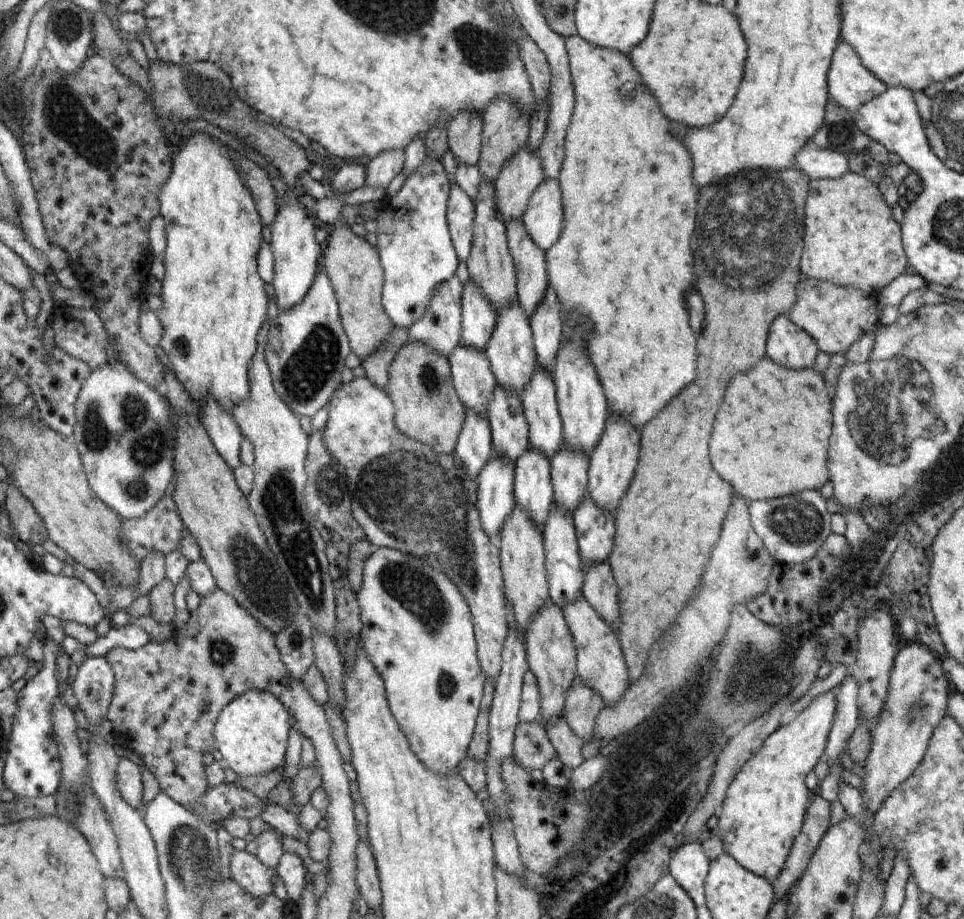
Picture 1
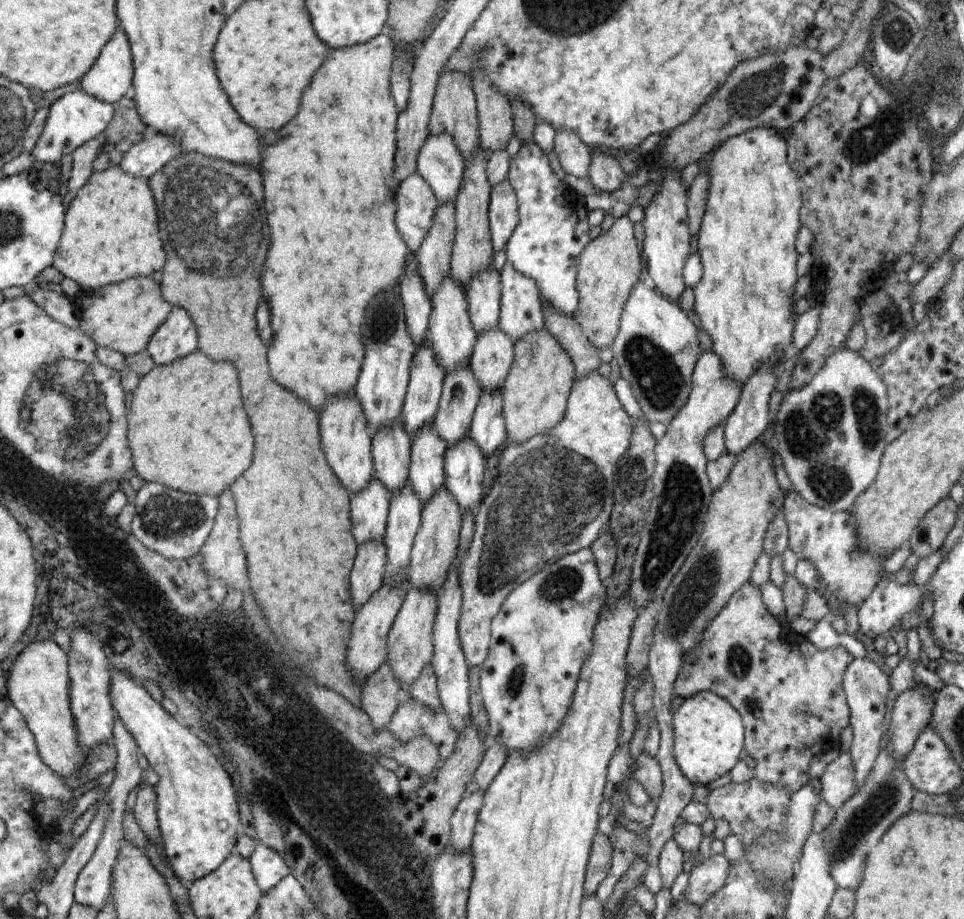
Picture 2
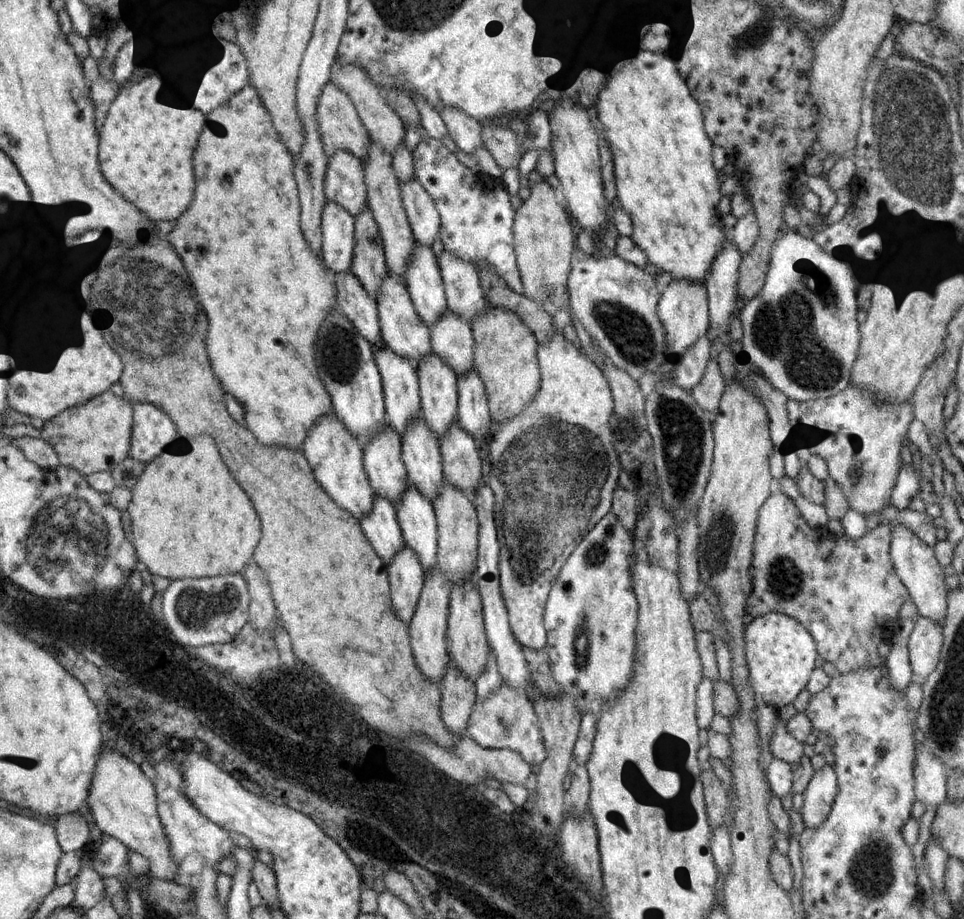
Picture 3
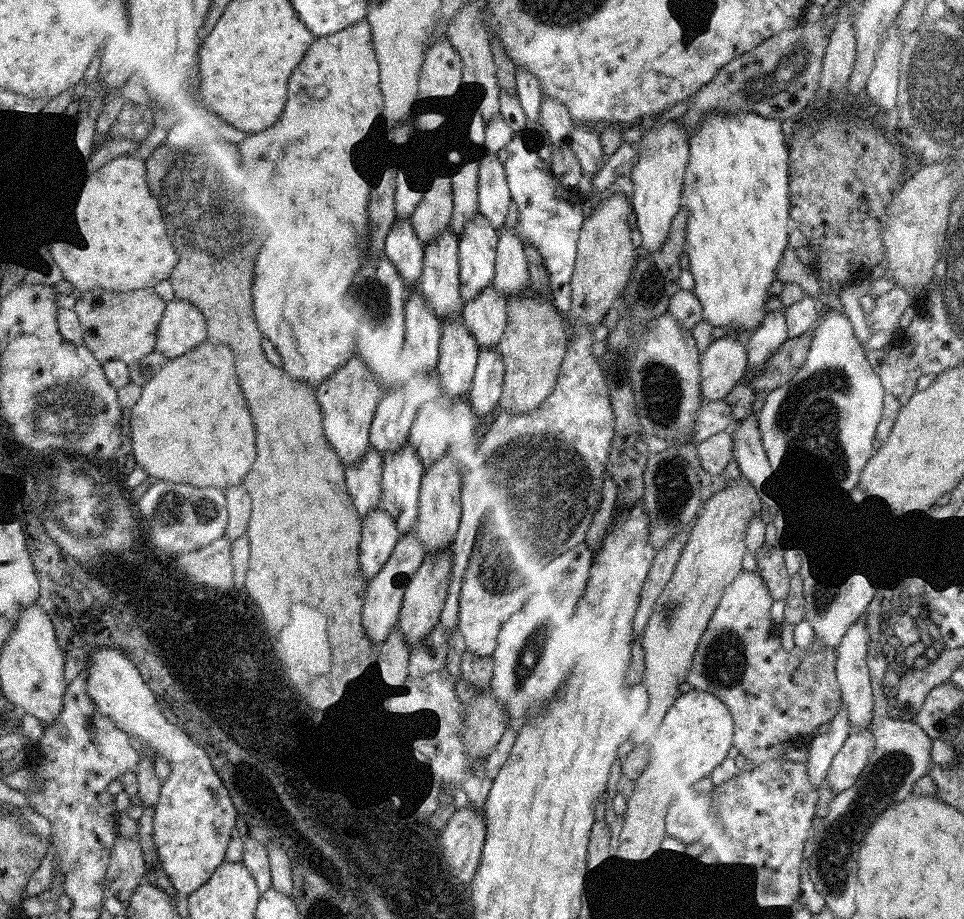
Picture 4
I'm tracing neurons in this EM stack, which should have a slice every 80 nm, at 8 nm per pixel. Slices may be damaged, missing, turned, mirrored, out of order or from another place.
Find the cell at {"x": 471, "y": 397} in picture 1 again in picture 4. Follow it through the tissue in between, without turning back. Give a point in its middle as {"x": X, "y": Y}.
{"x": 486, "y": 315}

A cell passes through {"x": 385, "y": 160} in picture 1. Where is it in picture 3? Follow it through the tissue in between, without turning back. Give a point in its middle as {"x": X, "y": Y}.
{"x": 465, "y": 130}

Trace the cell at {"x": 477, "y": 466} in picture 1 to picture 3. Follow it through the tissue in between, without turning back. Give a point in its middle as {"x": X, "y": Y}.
{"x": 473, "y": 415}

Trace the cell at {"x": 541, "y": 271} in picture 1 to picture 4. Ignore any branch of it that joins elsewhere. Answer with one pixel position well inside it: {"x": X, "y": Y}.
{"x": 435, "y": 211}

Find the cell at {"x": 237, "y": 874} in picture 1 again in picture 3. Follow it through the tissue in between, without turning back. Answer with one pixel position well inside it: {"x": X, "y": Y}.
{"x": 822, "y": 791}

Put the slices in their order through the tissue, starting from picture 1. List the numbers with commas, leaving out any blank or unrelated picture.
1, 2, 3, 4

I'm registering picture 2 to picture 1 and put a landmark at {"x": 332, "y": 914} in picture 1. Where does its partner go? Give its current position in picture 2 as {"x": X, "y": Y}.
{"x": 631, "y": 914}

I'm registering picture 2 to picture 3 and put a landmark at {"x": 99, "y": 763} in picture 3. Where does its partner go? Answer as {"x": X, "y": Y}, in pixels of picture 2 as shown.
{"x": 24, "y": 629}

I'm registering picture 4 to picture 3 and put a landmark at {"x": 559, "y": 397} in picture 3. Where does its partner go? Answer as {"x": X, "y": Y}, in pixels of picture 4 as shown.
{"x": 570, "y": 418}

